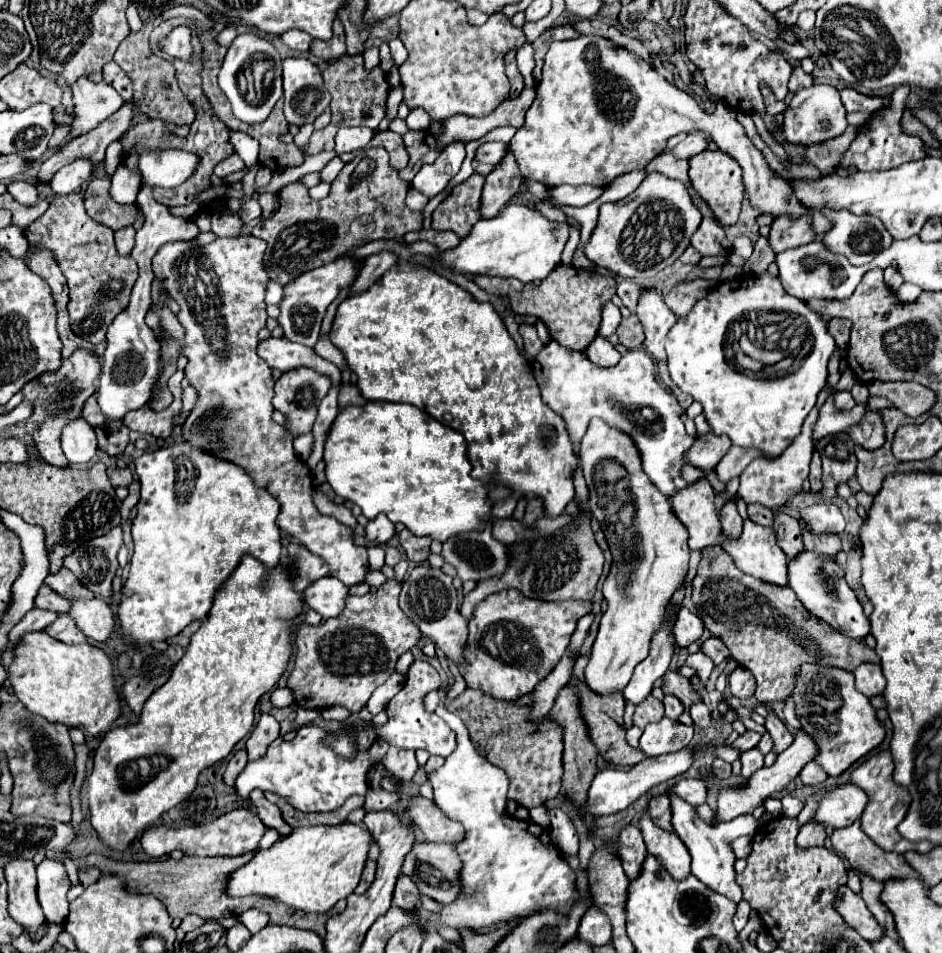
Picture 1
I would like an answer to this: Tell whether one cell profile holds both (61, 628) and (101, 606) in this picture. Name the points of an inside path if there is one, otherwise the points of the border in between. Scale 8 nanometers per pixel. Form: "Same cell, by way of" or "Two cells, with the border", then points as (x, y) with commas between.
Two cells, with the border (68, 614), (70, 615), (70, 617), (74, 618), (75, 624), (78, 625), (78, 627), (86, 634), (86, 637), (89, 638), (90, 641)

